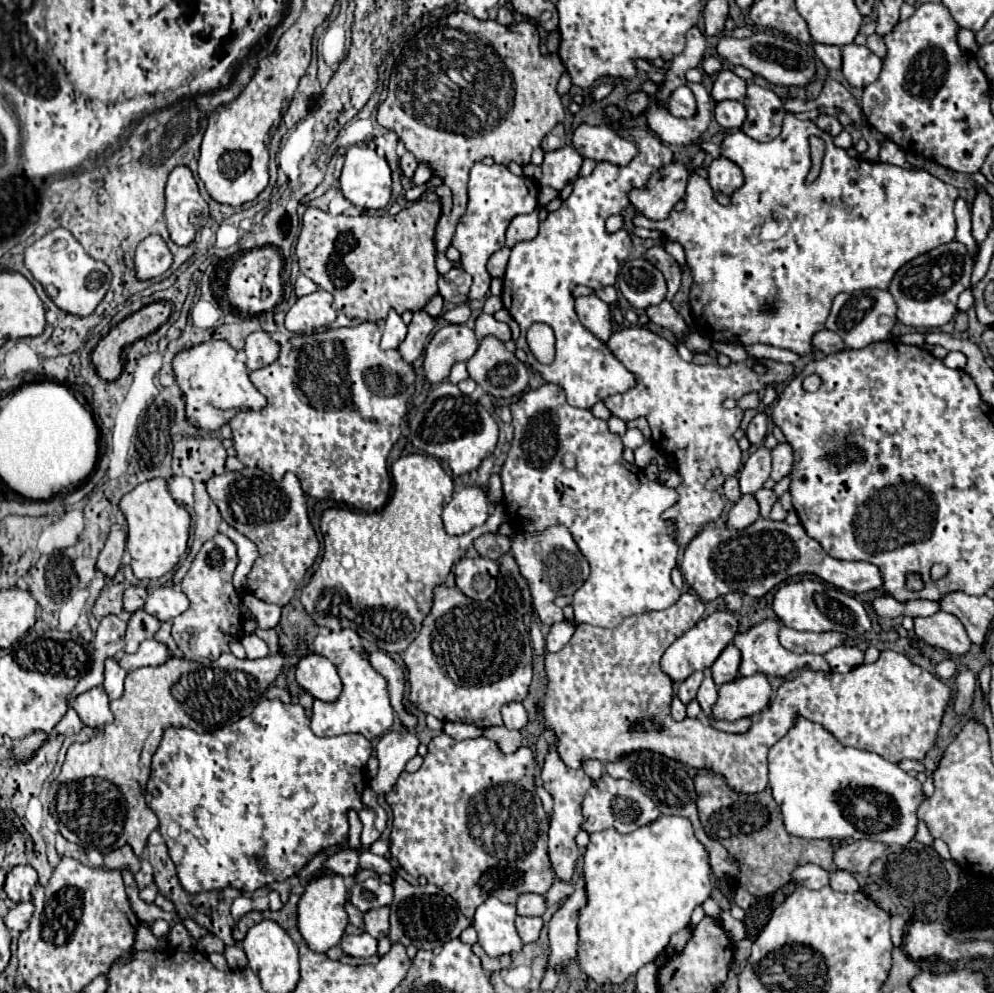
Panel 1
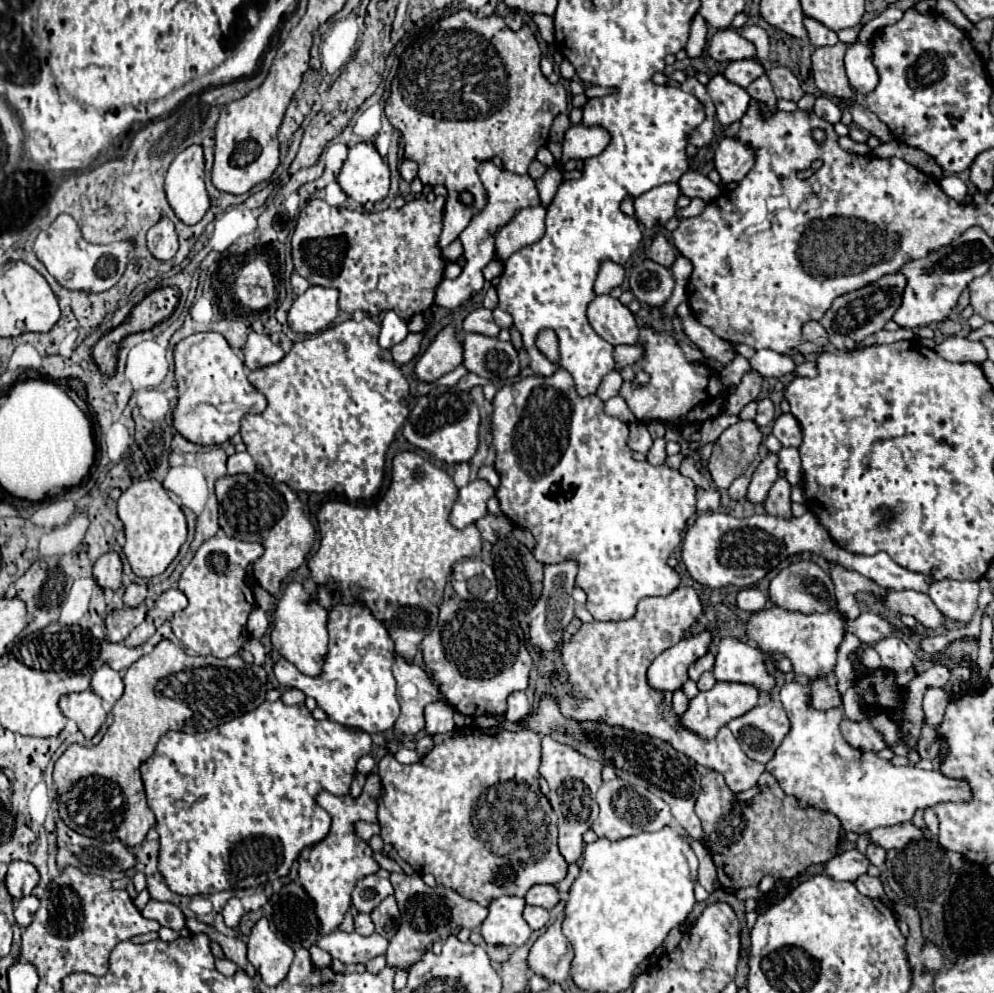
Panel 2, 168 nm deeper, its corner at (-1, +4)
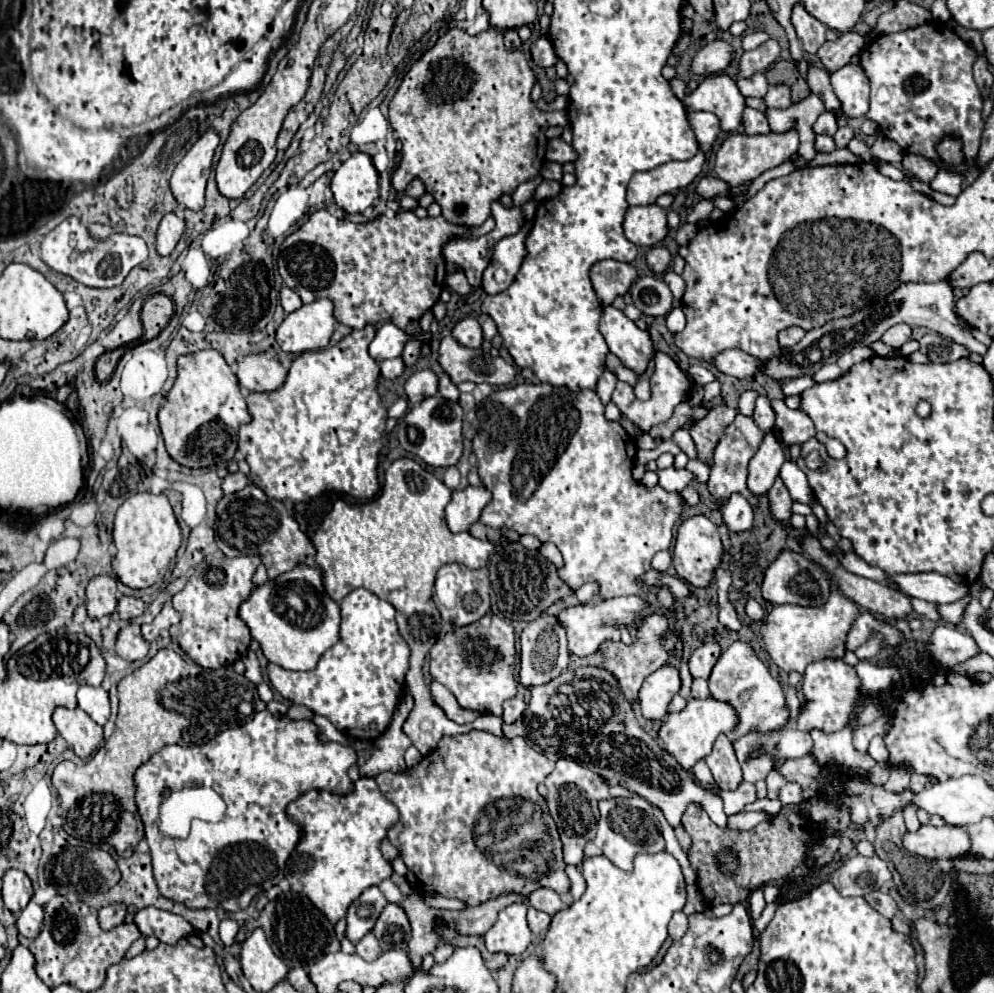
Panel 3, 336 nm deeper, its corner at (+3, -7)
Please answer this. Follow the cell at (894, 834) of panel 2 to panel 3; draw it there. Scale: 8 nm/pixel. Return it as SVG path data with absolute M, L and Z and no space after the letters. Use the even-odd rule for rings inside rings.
M932 824L920 826L916 832L906 832L902 838L902 846L918 856L924 858L938 858L938 860L954 860L964 856L970 848L970 838L966 832L956 826L942 826L936 828Z

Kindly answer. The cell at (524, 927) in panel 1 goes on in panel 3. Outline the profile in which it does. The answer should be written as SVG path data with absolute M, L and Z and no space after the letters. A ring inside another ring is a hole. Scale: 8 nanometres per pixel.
M530 906L528 908L528 926L530 926L534 936L542 936L548 930L548 926L550 926L550 916L544 914L544 912L538 912L538 910L534 910Z

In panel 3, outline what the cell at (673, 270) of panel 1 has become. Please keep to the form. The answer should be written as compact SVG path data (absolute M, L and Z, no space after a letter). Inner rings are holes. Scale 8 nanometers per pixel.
M652 246L650 252L646 254L646 262L654 274L662 276L670 266L670 252L664 246Z

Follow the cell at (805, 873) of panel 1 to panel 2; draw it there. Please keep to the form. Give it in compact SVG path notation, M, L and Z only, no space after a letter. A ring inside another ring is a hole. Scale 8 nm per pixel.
M850 849L826 863L826 875L830 875L834 881L856 881L868 871L868 865L870 861L866 855L862 855L858 849Z

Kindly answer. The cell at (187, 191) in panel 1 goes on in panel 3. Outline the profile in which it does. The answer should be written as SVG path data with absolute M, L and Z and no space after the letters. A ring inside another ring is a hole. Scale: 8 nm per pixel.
M214 130L202 134L202 138L176 164L174 174L170 178L170 190L174 198L192 212L204 208L204 188L210 176L212 158L218 142L220 138Z

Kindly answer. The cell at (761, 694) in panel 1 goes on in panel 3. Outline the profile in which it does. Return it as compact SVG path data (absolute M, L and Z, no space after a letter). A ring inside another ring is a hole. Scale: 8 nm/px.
M690 698L682 712L674 712L666 716L658 736L664 740L666 750L682 764L684 770L688 770L698 760L706 758L712 752L718 734L730 734L736 728L736 724L738 724L738 712L734 710L732 704L720 702L716 698L706 698L706 700Z

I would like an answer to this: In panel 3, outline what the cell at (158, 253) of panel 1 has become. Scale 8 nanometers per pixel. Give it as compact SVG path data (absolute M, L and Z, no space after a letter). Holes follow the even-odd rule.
M172 212L166 214L156 232L156 252L160 256L168 256L176 248L182 232L184 232L184 220L180 220Z

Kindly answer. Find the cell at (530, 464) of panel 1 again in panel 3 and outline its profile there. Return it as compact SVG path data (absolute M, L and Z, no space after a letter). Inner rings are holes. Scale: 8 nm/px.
M518 384L514 388L504 388L504 390L492 392L490 398L486 398L486 402L482 402L480 408L476 408L472 424L476 428L472 444L474 444L474 454L478 458L478 474L484 482L484 486L492 492L492 502L482 510L480 522L486 526L492 526L492 528L506 526L518 534L532 534L540 542L556 544L564 558L564 566L558 570L558 576L564 584L568 584L570 590L576 590L586 582L596 582L600 586L598 598L602 598L602 600L608 600L614 596L640 594L642 586L644 586L640 582L640 578L648 570L652 570L650 562L652 562L654 554L670 548L672 538L674 538L674 526L680 520L680 516L688 510L688 506L686 506L684 498L680 496L680 492L666 492L660 484L656 484L654 488L648 488L642 482L632 478L632 462L634 462L636 442L624 432L620 422L610 422L604 418L604 404L600 402L598 394L594 390L584 390L582 394L574 394L572 390L556 388L550 384Z

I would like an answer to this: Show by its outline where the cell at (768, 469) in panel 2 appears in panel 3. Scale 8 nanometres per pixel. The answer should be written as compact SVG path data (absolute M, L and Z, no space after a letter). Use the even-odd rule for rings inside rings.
M774 432L766 434L748 466L748 490L754 496L764 496L774 484L774 480L778 478L784 460L786 458L784 458L782 442L774 438Z

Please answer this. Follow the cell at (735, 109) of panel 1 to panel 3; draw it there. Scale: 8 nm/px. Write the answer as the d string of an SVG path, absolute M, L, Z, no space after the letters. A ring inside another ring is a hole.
M726 74L706 76L700 86L690 92L684 100L688 110L708 110L718 116L722 132L736 132L742 124L742 110L744 98L734 84L734 80Z

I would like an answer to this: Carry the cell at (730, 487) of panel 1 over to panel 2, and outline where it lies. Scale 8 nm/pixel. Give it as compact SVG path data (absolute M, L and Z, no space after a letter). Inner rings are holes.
M754 421L730 425L714 443L708 471L718 489L728 489L756 459L762 445L762 433Z

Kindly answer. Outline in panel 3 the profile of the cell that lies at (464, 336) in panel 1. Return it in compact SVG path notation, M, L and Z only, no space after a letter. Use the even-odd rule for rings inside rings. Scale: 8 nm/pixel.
M426 368L426 370L418 370L414 372L406 384L404 384L404 390L408 394L408 400L412 404L418 404L422 402L424 398L428 396L434 396L438 392L438 374L432 370L432 368Z

